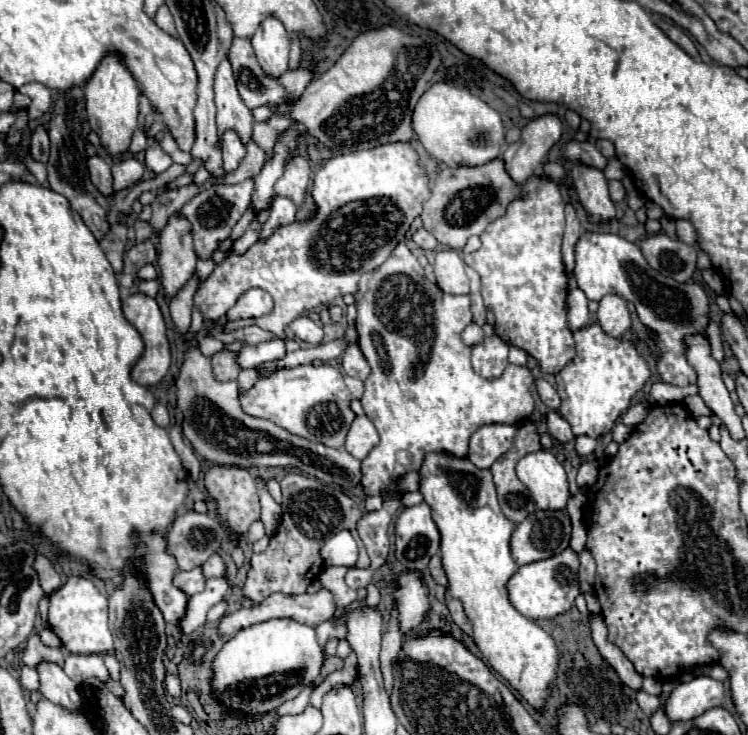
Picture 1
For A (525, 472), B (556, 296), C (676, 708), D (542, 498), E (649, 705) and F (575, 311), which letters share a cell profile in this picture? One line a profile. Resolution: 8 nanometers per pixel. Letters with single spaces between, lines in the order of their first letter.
A D
B
C
E
F

